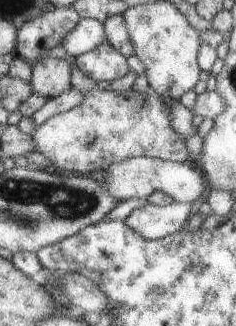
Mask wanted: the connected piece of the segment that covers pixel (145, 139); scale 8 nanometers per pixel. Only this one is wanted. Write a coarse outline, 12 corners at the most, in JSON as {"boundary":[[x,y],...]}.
{"boundary":[[98,85],[31,135],[51,170],[190,162],[161,96]]}

